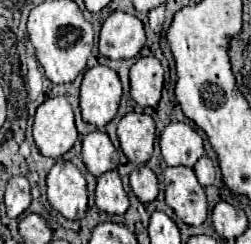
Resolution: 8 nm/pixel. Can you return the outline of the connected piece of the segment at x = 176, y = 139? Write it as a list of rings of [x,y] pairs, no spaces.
[[[172,122],[164,128],[160,148],[168,166],[194,166],[204,156],[202,136],[184,122]]]

